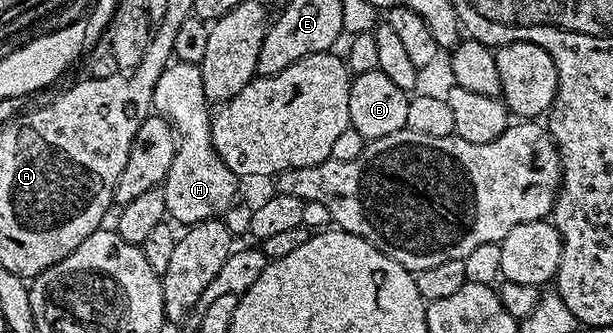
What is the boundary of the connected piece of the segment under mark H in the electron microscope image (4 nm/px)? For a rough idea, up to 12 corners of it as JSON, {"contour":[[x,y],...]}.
{"contour":[[168,63],[153,111],[172,125],[166,216],[224,216],[239,176],[213,148],[200,66]]}

